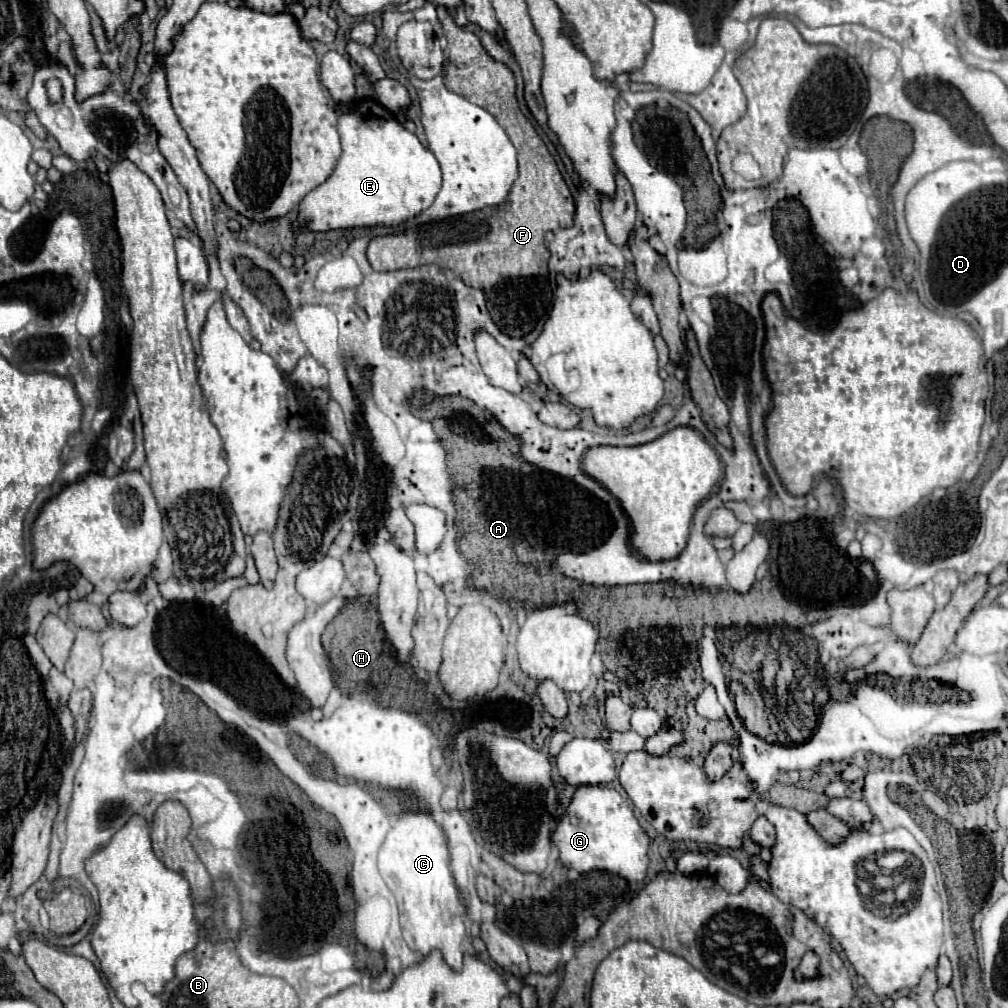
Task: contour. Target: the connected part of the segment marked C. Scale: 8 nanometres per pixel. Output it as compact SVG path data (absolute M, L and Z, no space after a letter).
M405 812L397 816L397 824L387 834L381 852L379 852L379 872L387 884L387 888L397 898L399 906L399 922L403 940L407 946L421 956L427 956L433 950L439 950L443 954L443 960L453 970L461 970L463 966L463 952L461 942L465 940L465 906L459 900L459 892L451 874L451 862L449 862L449 850L447 850L447 836L441 830L441 826L431 818L427 812Z

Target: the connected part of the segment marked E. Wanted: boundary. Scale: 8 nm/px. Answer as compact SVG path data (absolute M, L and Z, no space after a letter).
M375 98L357 100L353 110L339 114L337 130L343 154L327 182L301 200L299 226L309 226L311 232L399 226L433 204L441 188L441 168L435 154Z

